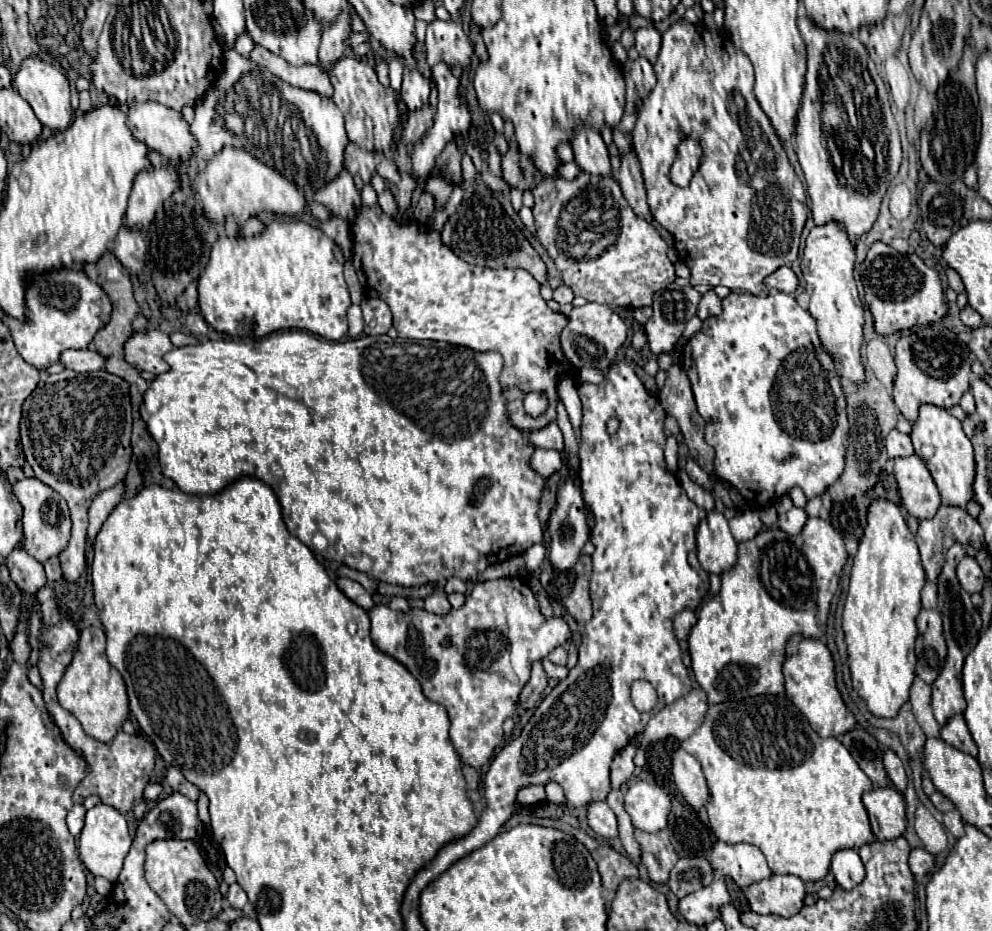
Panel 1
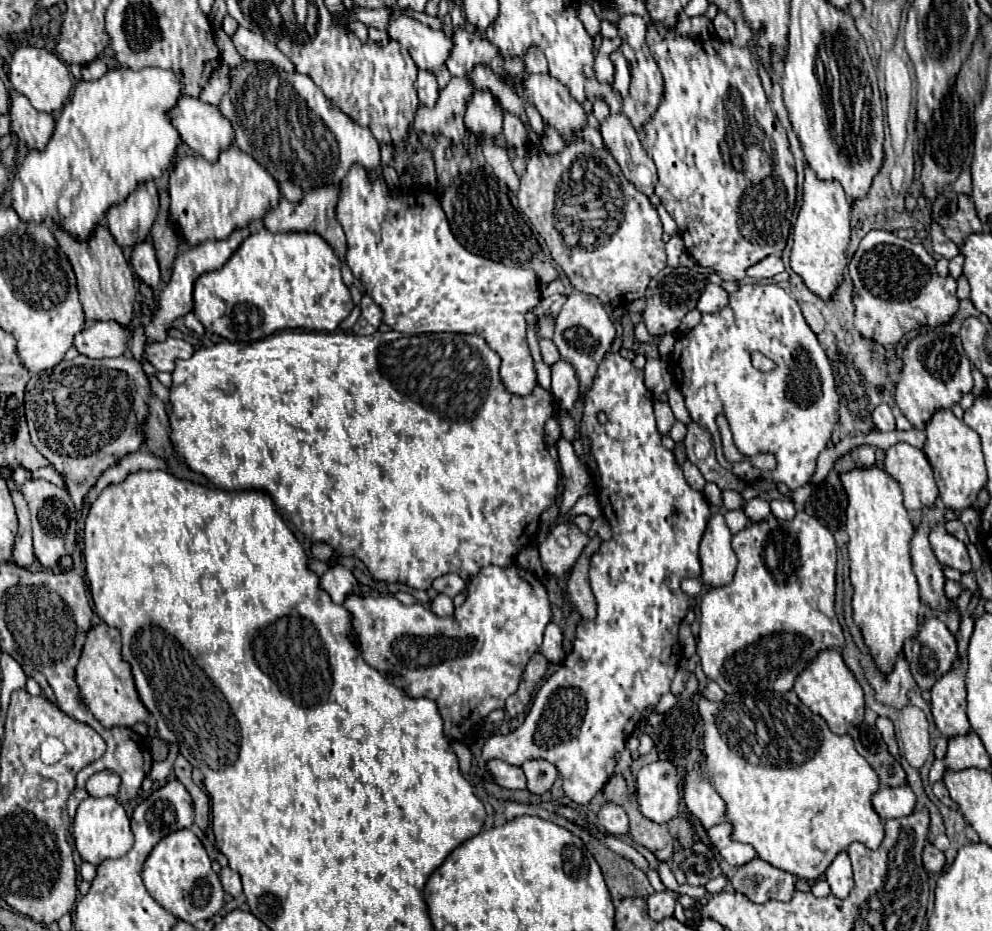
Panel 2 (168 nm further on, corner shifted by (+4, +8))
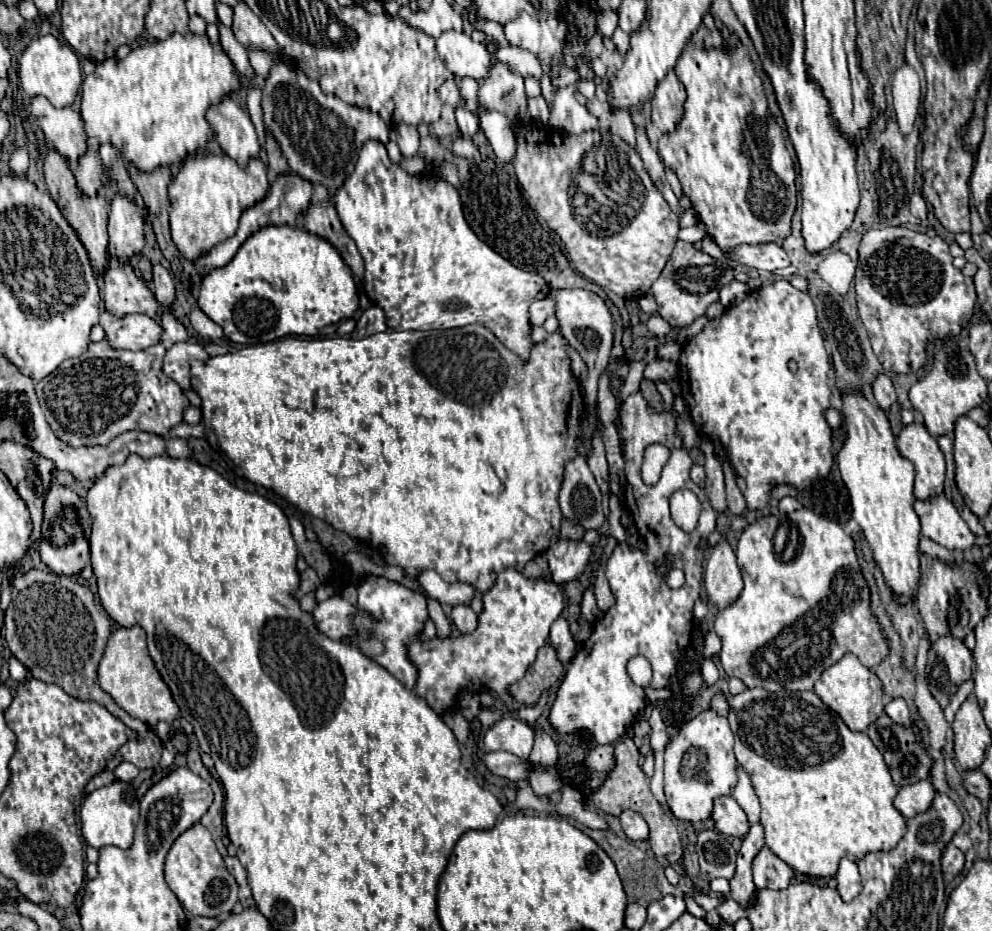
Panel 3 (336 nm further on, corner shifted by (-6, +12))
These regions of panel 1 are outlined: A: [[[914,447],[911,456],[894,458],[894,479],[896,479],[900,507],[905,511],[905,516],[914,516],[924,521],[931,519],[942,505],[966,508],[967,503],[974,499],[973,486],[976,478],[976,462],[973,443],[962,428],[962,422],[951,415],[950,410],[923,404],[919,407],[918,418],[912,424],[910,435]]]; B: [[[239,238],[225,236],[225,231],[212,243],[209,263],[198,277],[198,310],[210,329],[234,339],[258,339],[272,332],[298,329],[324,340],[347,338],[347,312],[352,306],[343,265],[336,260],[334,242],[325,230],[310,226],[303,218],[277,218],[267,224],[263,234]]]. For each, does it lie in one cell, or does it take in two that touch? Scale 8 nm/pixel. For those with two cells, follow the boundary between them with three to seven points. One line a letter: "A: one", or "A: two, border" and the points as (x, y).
A: two, border (914, 452), (928, 469), (942, 504)
B: one

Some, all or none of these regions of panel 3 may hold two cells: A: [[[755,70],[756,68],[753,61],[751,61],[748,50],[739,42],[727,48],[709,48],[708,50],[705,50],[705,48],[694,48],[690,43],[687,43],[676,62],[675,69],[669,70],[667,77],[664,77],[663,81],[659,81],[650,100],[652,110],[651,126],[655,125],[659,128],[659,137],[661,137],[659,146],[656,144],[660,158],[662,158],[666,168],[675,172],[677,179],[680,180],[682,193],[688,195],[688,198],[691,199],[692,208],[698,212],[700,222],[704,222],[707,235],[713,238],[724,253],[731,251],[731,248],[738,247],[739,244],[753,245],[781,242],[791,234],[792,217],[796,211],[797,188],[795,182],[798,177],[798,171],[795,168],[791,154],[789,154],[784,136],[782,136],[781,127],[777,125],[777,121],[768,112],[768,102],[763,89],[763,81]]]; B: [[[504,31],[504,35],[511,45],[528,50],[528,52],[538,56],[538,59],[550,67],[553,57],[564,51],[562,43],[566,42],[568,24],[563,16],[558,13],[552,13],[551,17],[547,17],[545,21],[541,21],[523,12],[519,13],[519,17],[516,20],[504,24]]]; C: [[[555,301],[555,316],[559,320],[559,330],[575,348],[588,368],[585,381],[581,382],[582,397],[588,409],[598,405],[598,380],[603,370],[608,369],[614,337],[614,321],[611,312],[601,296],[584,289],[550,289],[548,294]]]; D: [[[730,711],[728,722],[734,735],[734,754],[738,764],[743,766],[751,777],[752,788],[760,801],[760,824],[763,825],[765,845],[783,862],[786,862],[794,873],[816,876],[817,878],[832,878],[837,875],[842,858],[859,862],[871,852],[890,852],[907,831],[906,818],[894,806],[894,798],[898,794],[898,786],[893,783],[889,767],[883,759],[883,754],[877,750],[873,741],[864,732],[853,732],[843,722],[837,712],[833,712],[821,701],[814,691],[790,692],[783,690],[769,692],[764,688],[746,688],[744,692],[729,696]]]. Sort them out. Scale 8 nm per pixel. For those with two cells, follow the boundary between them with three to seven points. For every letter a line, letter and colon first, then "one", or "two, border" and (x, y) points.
A: two, border (674, 70), (685, 88), (683, 112), (672, 131), (660, 134)
B: one
C: one
D: one

